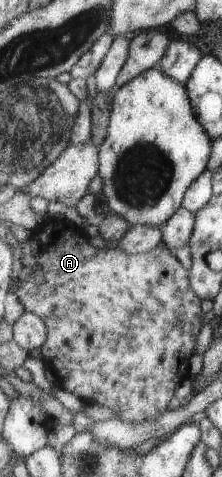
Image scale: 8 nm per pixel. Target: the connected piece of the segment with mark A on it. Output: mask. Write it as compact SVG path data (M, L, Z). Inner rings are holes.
M47 217L41 226L32 231L28 240L19 242L19 255L23 268L19 274L20 281L16 296L27 311L33 311L46 321L48 337L41 348L46 367L54 370L62 389L72 392L85 404L100 404L111 409L123 422L153 422L163 416L169 410L169 402L175 398L177 388L183 380L192 379L191 358L197 355L197 337L203 326L203 310L201 310L201 298L195 294L190 285L190 270L183 266L183 262L165 246L162 242L157 248L152 248L143 254L127 254L121 247L108 250L95 248L89 237L83 231L83 227L77 227L66 221L63 217Z

